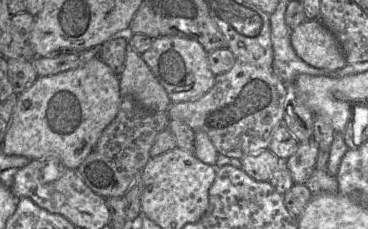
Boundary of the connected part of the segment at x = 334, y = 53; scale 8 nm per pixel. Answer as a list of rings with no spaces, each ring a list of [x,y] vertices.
[[[318,19],[292,29],[290,39],[296,54],[315,68],[336,71],[347,64],[338,40]]]

